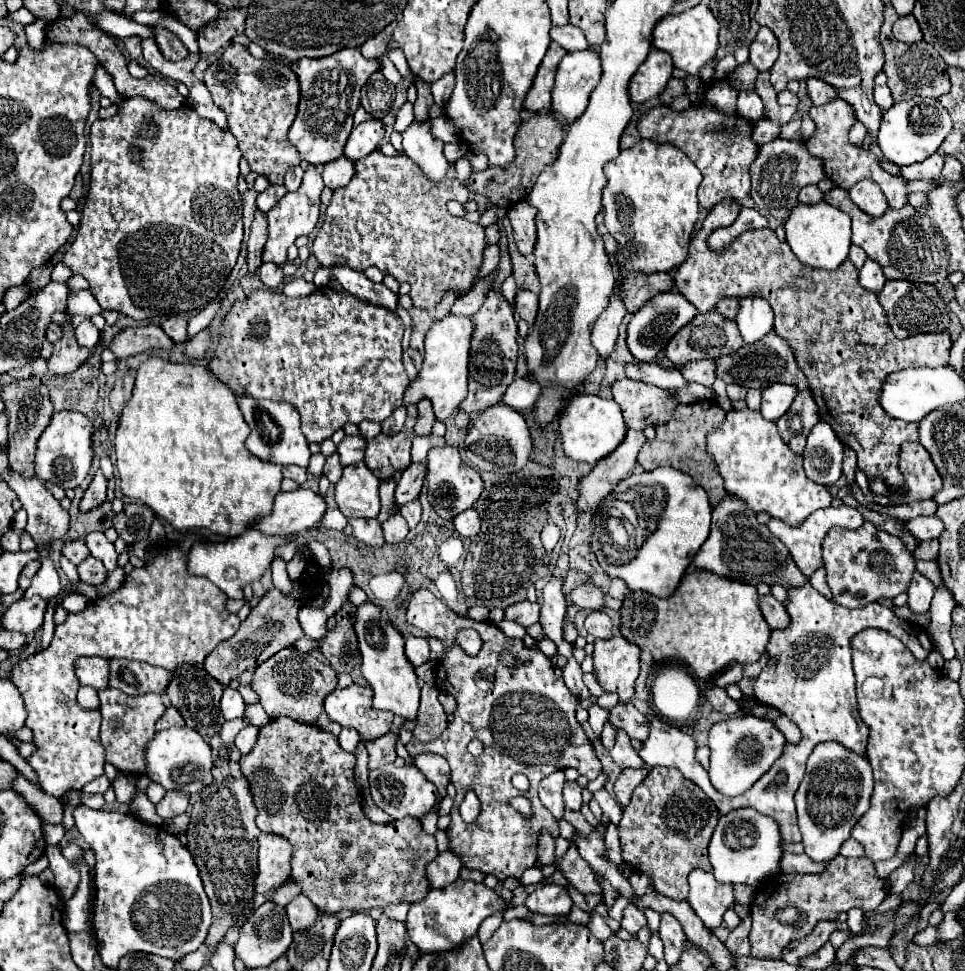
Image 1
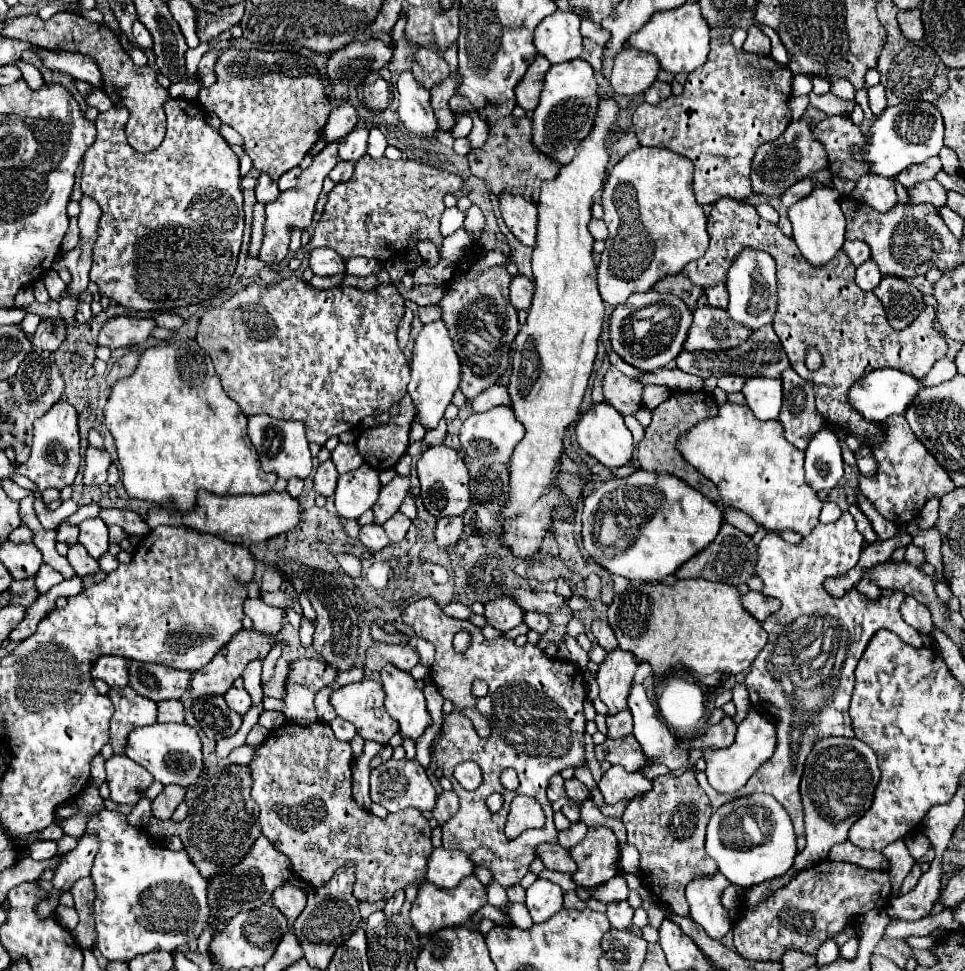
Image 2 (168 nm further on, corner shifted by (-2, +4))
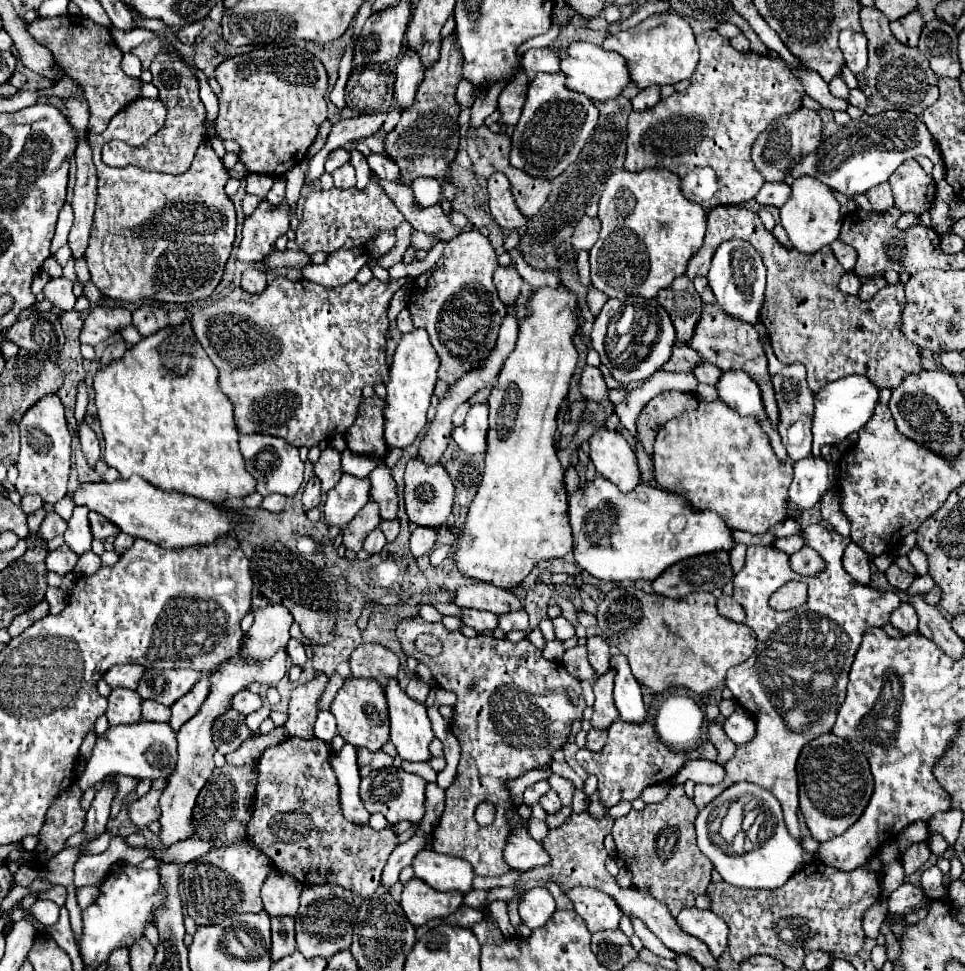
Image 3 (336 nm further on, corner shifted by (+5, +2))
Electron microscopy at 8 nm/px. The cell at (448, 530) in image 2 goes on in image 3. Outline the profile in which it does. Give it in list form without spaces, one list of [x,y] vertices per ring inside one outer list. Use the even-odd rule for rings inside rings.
[[[416,526],[410,536],[410,552],[414,558],[420,558],[424,552],[430,552],[436,540],[436,530],[426,526]]]

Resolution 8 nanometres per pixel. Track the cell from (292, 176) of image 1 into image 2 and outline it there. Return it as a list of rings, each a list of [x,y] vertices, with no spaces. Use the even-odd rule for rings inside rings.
[[[291,168],[289,172],[285,172],[285,174],[279,178],[279,188],[281,188],[281,192],[293,188],[293,186],[297,184],[299,176],[301,176],[301,168]]]

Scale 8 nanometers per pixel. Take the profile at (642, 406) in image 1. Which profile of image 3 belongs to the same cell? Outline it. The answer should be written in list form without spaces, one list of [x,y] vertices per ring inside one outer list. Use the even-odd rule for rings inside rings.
[[[584,366],[582,374],[580,374],[578,388],[580,388],[580,394],[586,400],[594,400],[594,402],[600,402],[600,404],[608,404],[608,398],[606,398],[608,386],[606,386],[606,382],[604,382],[604,378],[602,378],[602,374],[600,374],[598,368]]]

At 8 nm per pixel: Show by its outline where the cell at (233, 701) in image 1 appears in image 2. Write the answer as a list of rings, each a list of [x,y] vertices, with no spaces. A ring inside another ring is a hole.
[[[229,688],[225,694],[225,702],[231,710],[235,710],[241,716],[251,708],[251,698],[247,690],[239,690],[239,688]]]

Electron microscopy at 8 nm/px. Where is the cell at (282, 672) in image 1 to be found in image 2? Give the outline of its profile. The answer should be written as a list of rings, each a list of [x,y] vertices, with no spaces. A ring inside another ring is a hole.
[[[299,658],[289,664],[289,676],[285,682],[285,700],[283,700],[283,716],[295,724],[313,724],[317,722],[313,698],[315,694],[331,686],[337,678],[337,670],[327,662],[319,662],[315,658]]]

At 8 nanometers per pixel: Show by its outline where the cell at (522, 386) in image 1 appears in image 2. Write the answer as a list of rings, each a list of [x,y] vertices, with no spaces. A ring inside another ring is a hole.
[[[495,384],[489,390],[485,390],[483,396],[479,396],[473,402],[473,412],[483,412],[483,410],[489,410],[489,408],[499,406],[499,404],[511,406],[511,396],[509,396],[509,390],[505,384]]]

